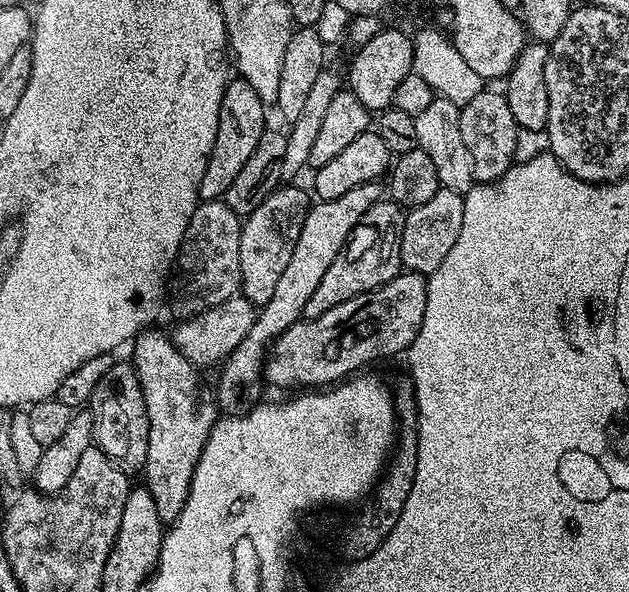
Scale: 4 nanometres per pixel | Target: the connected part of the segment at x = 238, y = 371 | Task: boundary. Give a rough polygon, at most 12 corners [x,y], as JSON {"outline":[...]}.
{"outline":[[381,184],[309,206],[250,333],[219,368],[225,416],[261,398],[266,352],[304,318]]}

